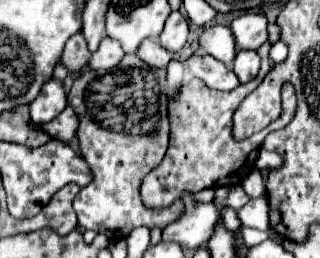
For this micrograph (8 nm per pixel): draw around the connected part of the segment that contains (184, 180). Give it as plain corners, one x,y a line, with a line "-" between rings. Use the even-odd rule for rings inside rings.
271,43
261,45
257,49
261,57
261,69
259,75
249,81
247,85
239,85
229,93
223,91
213,91
209,89
203,81
191,79
179,87
179,95
169,101
167,105
167,117
169,117
169,149
165,159
157,169
145,175
145,181
141,181
141,197
145,201
145,207
155,209
155,207
169,207
175,199
181,197
181,193
197,193
209,187
231,187
243,183
243,179
251,173
255,167
255,159
259,155
259,147
263,139
275,131
283,129
289,125
289,121
295,115
295,91
293,85
285,85
285,97
283,97
283,107
281,115
277,121
273,121
269,127
263,131
251,135
249,139
237,141
233,137
233,113
237,111
239,103
261,83
261,79
269,73
271,69
271,59
269,59
269,47

